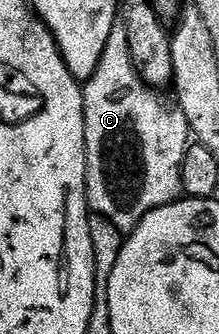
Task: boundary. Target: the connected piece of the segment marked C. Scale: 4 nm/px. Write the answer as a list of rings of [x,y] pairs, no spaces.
[[[122,26],[111,30],[105,53],[97,65],[97,73],[86,80],[83,88],[83,117],[86,141],[86,193],[88,208],[117,225],[119,231],[129,233],[145,213],[161,205],[174,203],[182,194],[181,165],[185,142],[179,136],[180,124],[171,120],[167,107],[159,103],[158,94],[140,79],[131,58],[129,43],[125,41]]]

